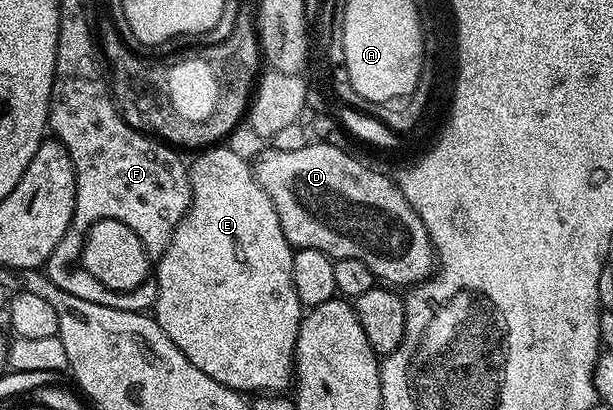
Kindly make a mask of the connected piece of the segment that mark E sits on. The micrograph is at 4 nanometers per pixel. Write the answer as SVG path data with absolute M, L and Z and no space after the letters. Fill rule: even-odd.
M211 146L206 150L200 151L199 156L190 165L189 171L191 173L191 210L187 213L182 224L179 225L179 229L175 231L174 238L171 239L171 245L168 246L166 250L163 251L162 256L159 257L157 261L157 267L159 269L154 269L153 272L153 282L157 286L157 294L155 295L155 302L153 305L153 315L156 322L161 326L161 330L165 330L165 334L169 334L169 338L183 351L185 358L189 358L189 362L193 362L193 366L197 366L197 370L205 370L205 374L209 374L209 378L213 378L217 382L221 382L227 388L234 388L236 392L240 394L283 394L292 387L293 384L293 369L295 367L295 343L297 342L297 334L299 333L299 324L303 320L305 315L305 305L297 298L297 290L293 286L293 258L295 257L295 252L289 241L285 238L285 234L281 230L281 222L279 221L279 215L277 210L273 206L273 202L269 198L269 194L259 185L258 180L255 178L255 174L252 165L247 164L247 160L239 152L234 152L231 148L223 148L224 146Z

